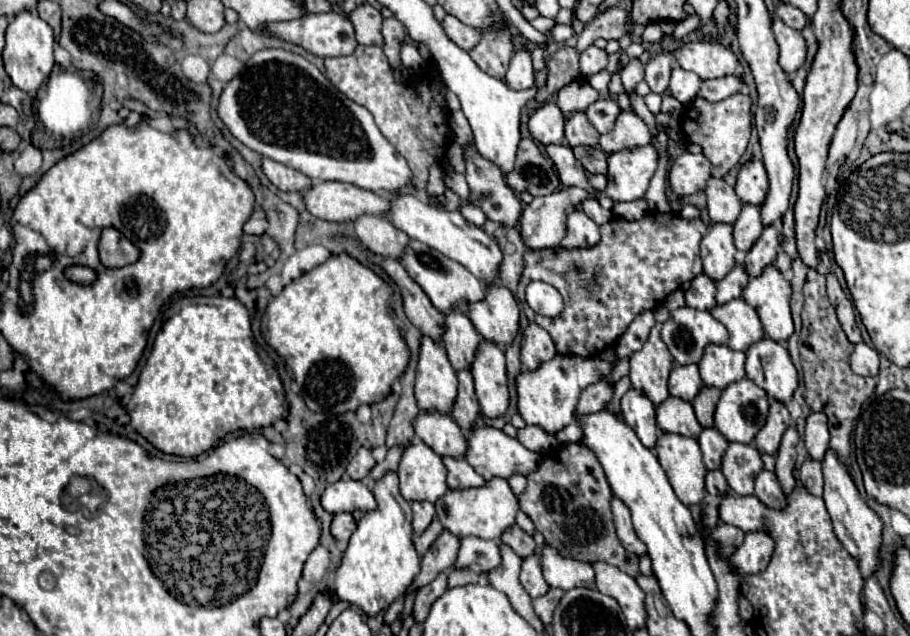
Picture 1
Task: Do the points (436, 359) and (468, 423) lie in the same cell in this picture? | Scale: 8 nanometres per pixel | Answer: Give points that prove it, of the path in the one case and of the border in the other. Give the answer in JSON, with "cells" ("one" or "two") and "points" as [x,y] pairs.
{"cells":"two","points":[[451,416],[452,409],[457,397],[457,372]]}

